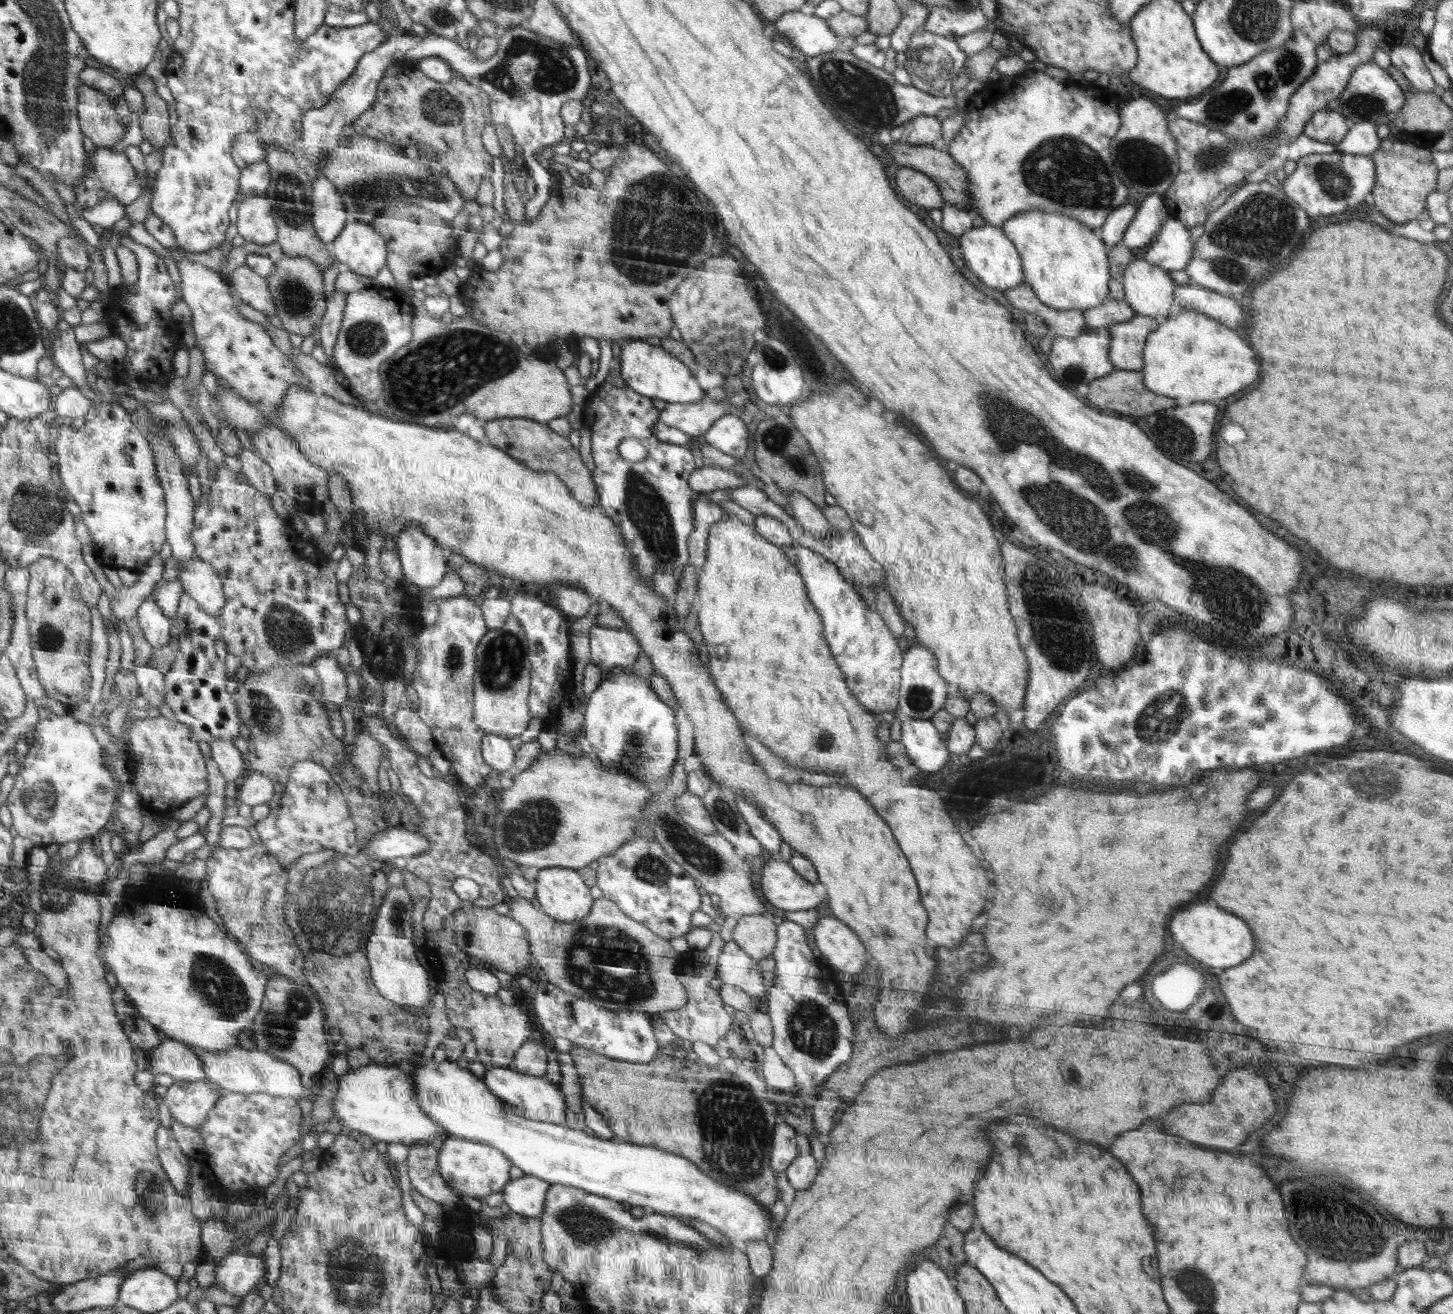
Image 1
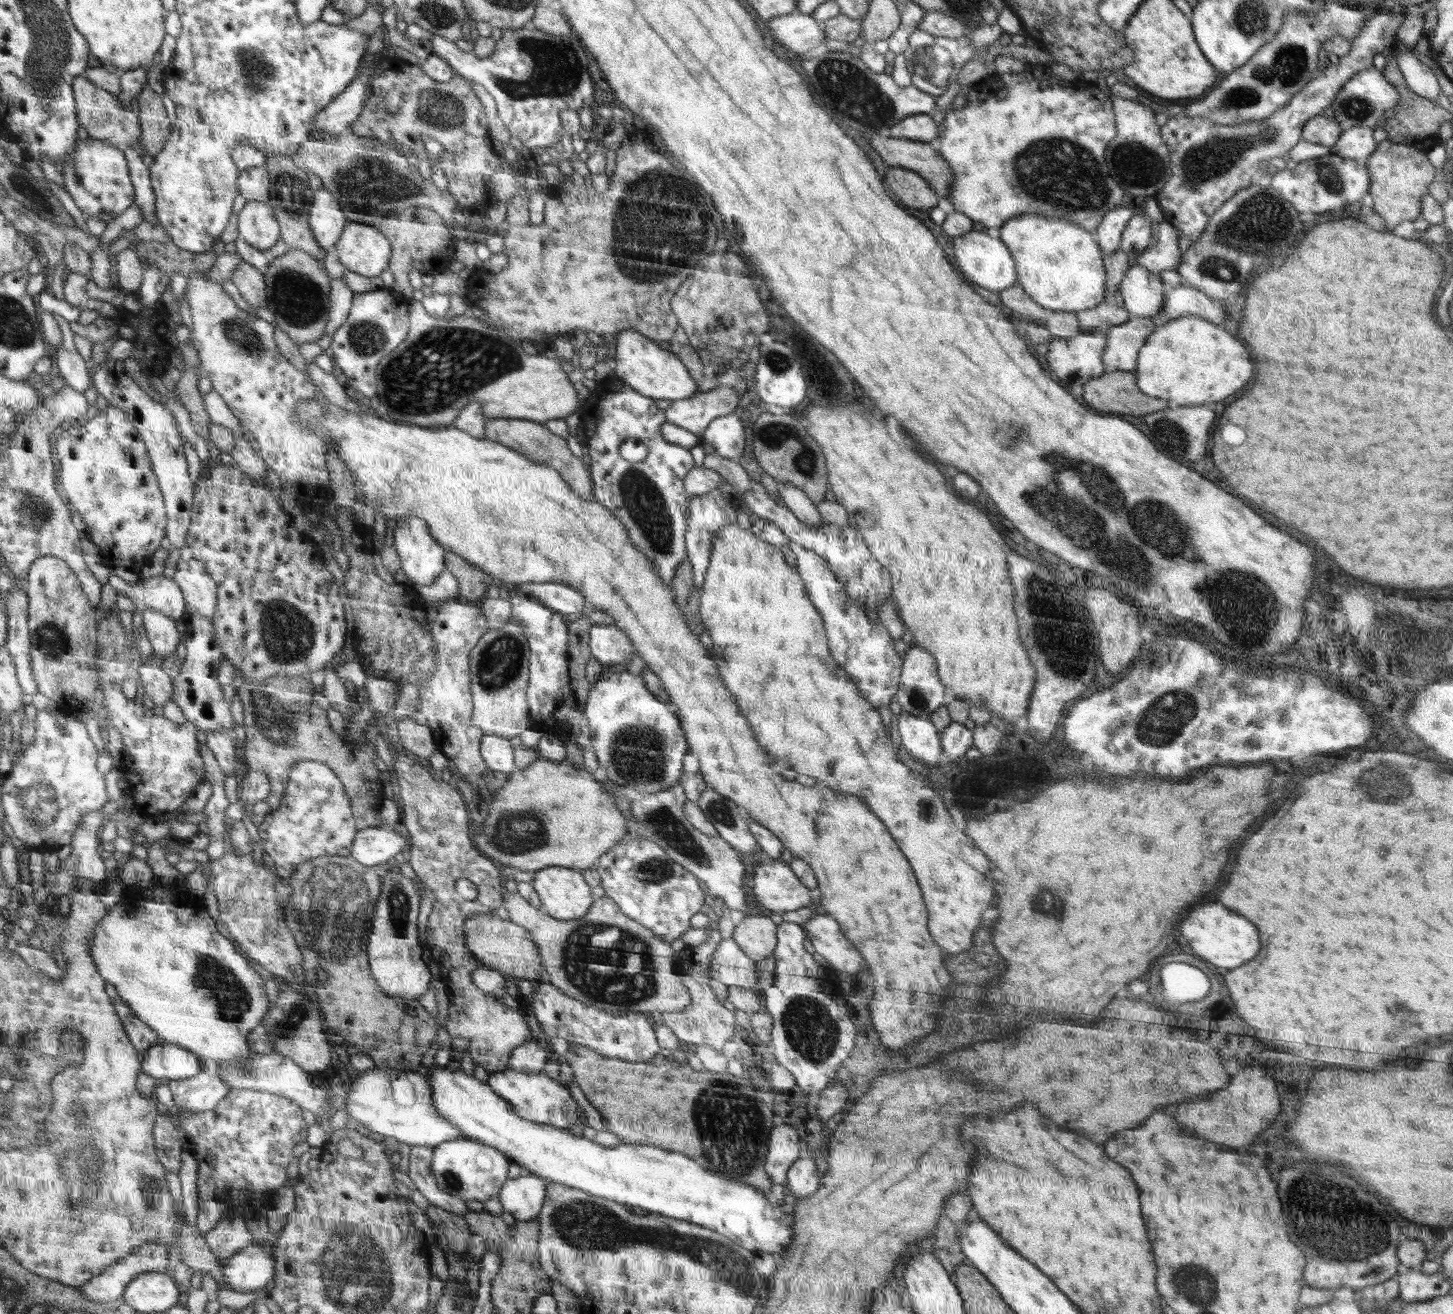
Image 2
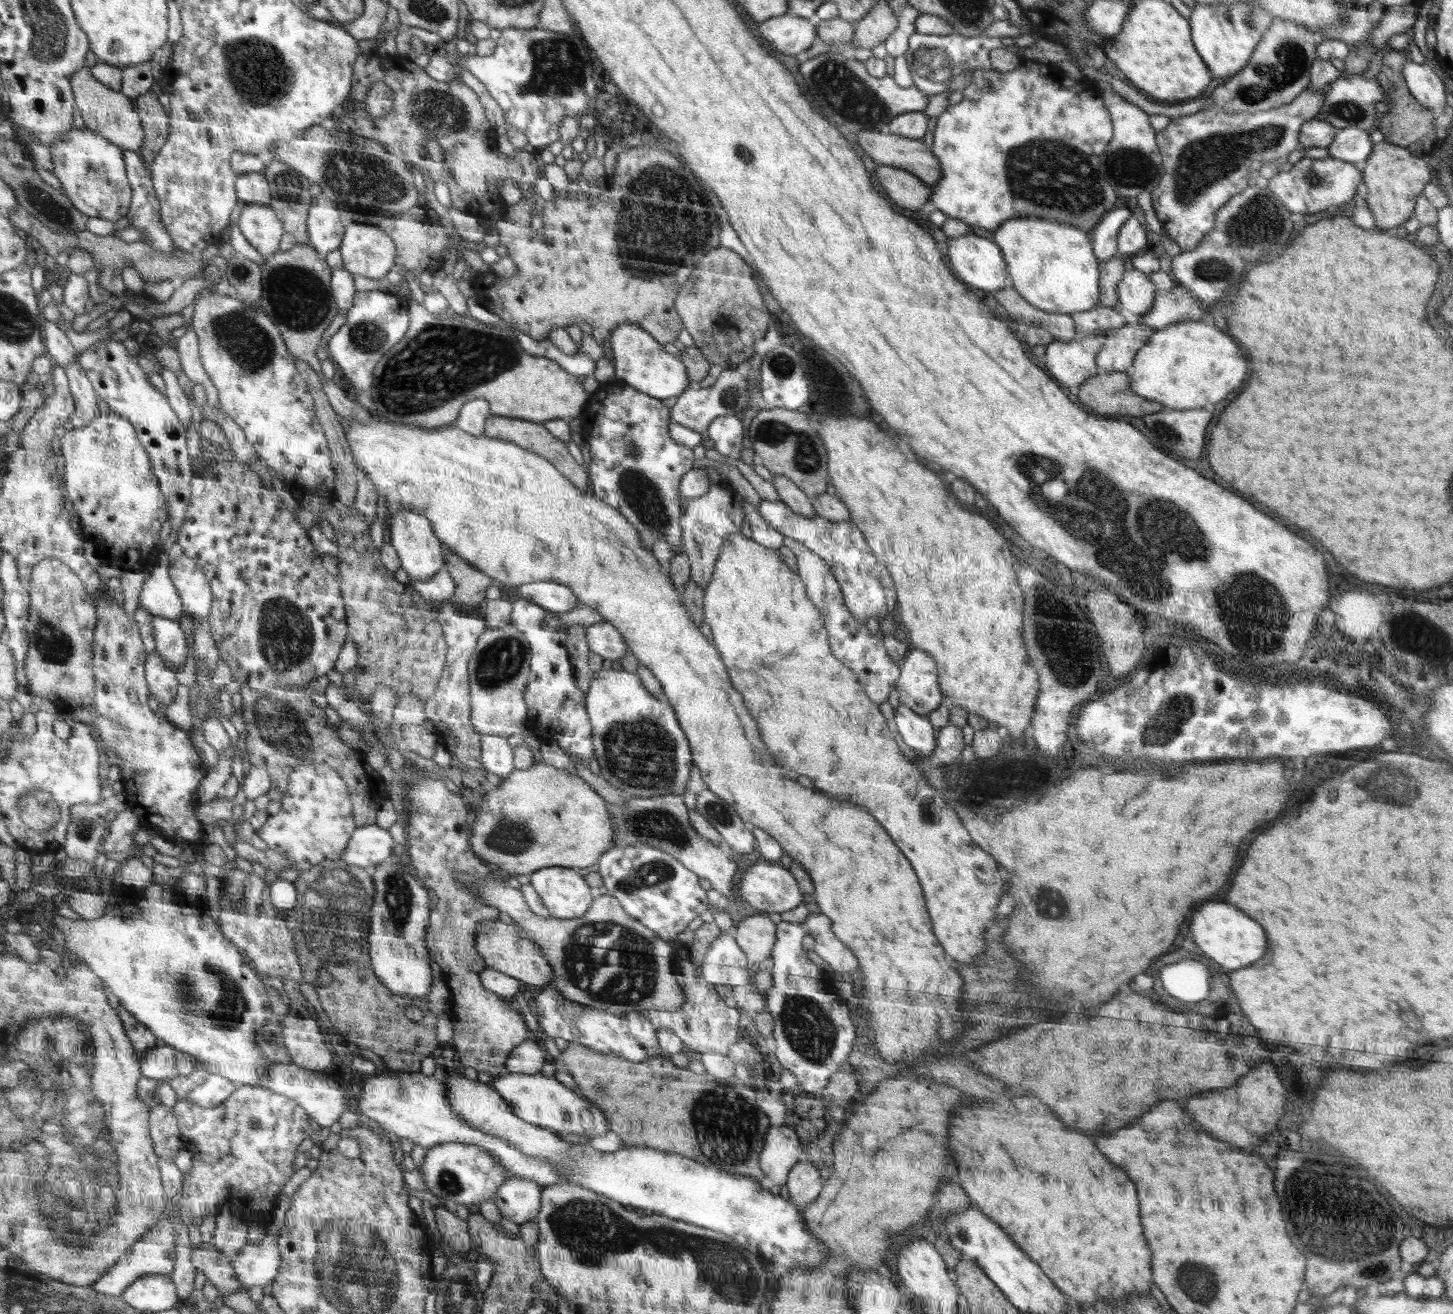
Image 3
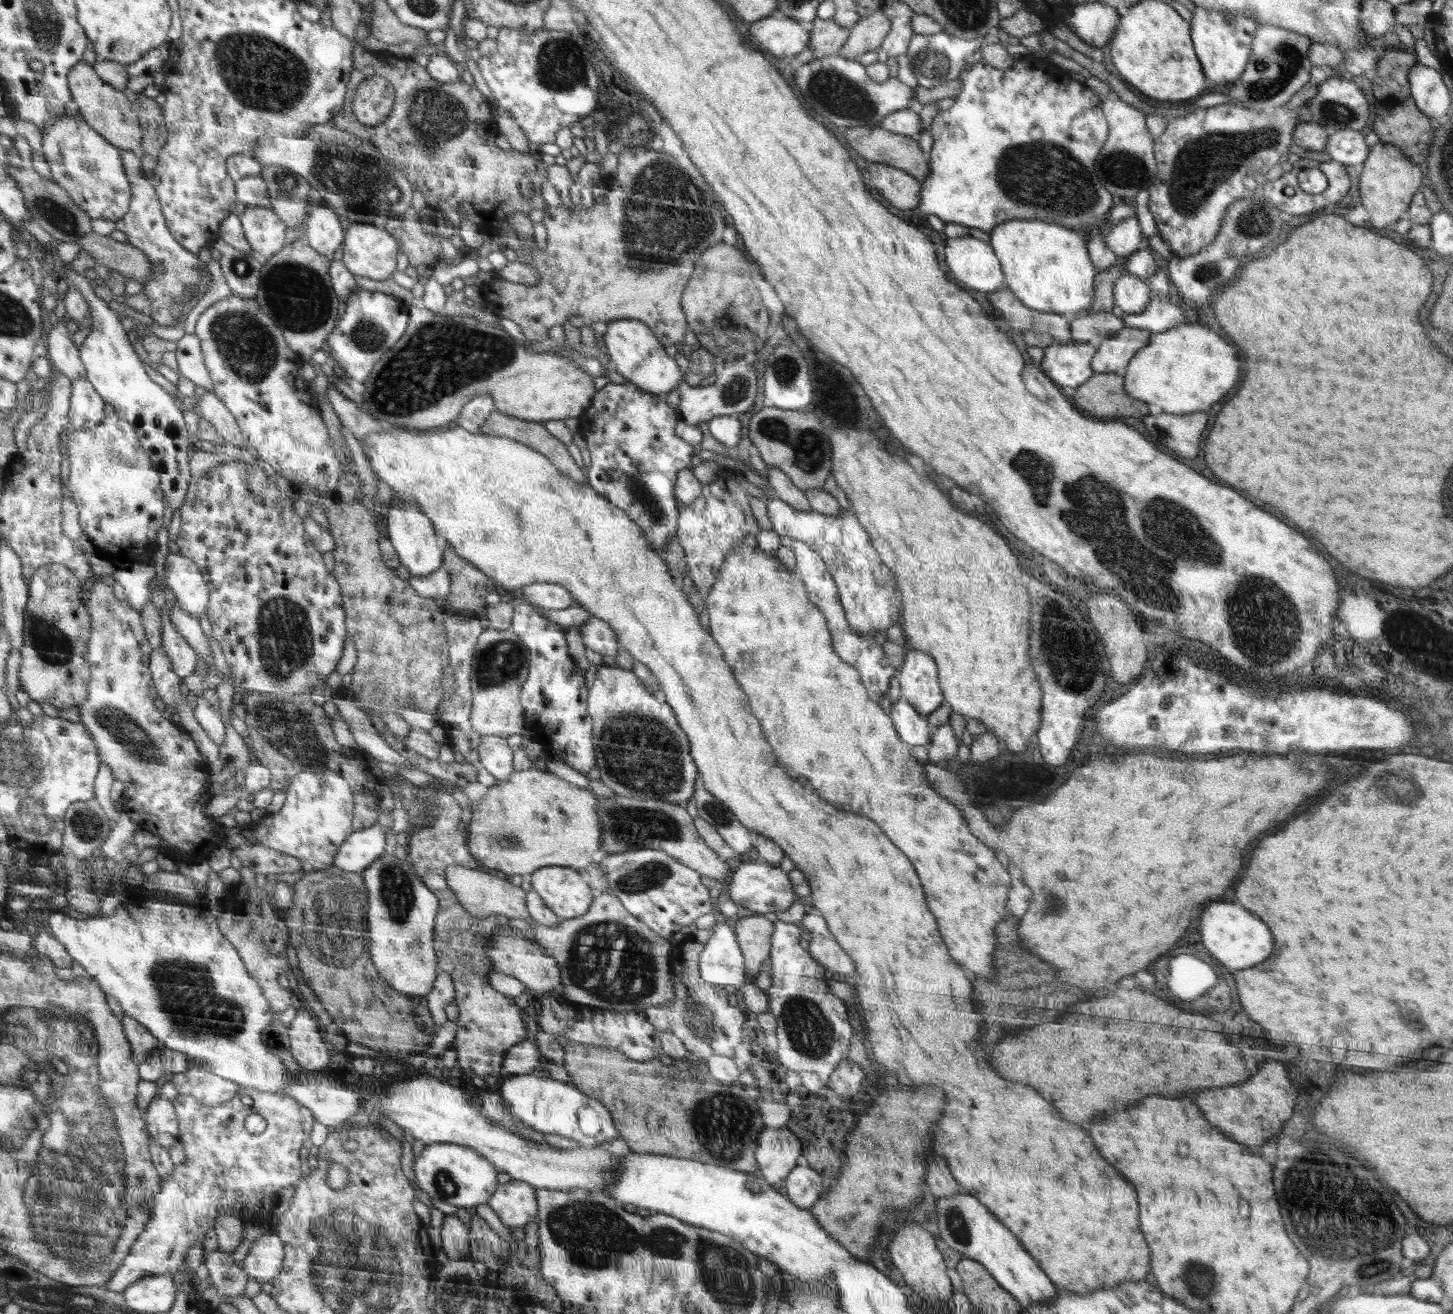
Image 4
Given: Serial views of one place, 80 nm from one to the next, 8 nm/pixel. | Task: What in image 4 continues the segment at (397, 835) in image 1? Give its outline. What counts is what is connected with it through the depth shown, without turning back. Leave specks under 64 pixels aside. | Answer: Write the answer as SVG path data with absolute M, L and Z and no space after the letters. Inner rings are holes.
M378 824L370 829L354 831L341 844L332 865L346 872L364 871L379 856L390 851L385 833L385 828Z

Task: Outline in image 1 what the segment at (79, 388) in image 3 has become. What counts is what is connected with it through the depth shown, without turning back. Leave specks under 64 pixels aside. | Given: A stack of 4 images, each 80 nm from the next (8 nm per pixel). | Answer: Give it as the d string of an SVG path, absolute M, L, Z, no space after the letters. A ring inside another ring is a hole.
M64 318L58 322L58 335L54 341L53 359L57 366L69 376L76 386L85 389L88 370L82 358L81 343L75 329Z

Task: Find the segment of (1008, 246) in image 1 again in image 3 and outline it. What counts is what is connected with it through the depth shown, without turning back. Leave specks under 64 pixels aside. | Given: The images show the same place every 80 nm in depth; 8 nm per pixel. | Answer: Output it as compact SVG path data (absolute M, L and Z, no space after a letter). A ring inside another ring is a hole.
M970 232L962 238L950 240L947 255L954 272L957 272L957 275L971 287L980 288L980 290L1001 290L1011 286L1006 261L994 240L974 236L974 233Z

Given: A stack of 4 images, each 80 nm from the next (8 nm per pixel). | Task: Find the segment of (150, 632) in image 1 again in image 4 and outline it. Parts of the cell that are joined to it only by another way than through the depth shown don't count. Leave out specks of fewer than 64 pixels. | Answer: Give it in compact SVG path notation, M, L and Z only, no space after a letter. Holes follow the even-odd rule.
M163 616L164 622L164 650L168 652L174 670L183 679L192 676L196 668L196 652L193 647L186 642L186 637L176 629L170 616Z

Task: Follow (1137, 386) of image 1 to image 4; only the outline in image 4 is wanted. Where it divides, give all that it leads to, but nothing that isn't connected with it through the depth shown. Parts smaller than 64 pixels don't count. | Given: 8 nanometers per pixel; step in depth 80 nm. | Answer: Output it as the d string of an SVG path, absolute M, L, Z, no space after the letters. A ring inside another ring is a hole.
M1123 373L1094 375L1071 392L1074 404L1091 418L1116 419L1118 416L1148 416L1149 405L1132 398L1124 390Z

